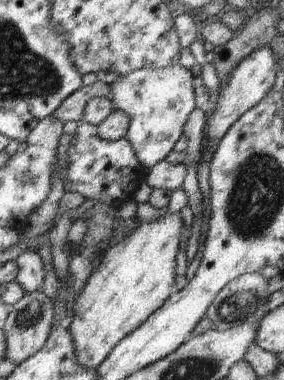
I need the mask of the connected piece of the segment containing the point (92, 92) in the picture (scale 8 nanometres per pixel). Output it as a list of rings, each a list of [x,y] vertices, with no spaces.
[[[99,80],[91,85],[84,85],[79,88],[76,92],[73,92],[66,100],[63,100],[63,103],[52,116],[55,116],[57,120],[61,122],[81,122],[83,118],[83,112],[87,102],[93,100],[97,97],[107,97],[111,96],[111,88],[109,84],[105,84]]]

